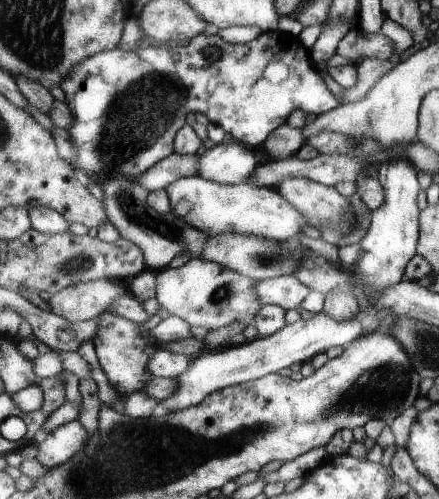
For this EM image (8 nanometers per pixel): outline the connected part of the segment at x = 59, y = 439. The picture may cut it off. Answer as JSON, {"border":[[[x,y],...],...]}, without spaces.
{"border":[[[81,419],[70,421],[46,436],[46,440],[37,444],[37,459],[50,468],[54,468],[69,461],[85,447],[90,433],[84,428]]]}

